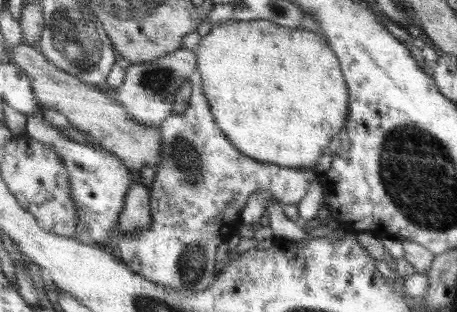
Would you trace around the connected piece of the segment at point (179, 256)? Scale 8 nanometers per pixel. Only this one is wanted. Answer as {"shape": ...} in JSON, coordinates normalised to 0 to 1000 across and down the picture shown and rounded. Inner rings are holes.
{"shape":[[[433,234],[411,250],[420,266],[420,298],[407,356],[389,372],[374,362],[350,401],[350,516],[335,590],[326,603],[328,679],[333,679],[333,721],[302,747],[271,747],[256,753],[254,817],[267,840],[306,875],[324,901],[354,913],[381,933],[416,933],[429,939],[451,926],[470,894],[473,795],[477,782],[495,776],[530,721],[527,676],[534,670],[543,631],[560,606],[582,606],[600,619],[600,641],[617,654],[650,654],[672,619],[674,590],[683,571],[698,558],[678,538],[635,538],[604,526],[560,516],[521,484],[508,455],[490,436],[490,420],[473,401],[464,369],[462,330],[442,285],[442,263]]]}

